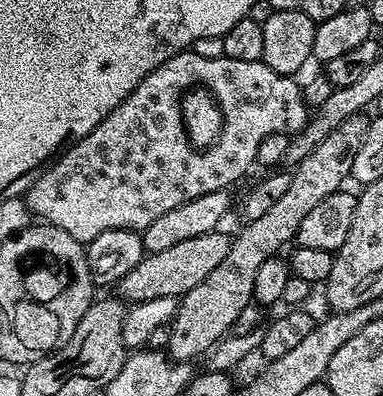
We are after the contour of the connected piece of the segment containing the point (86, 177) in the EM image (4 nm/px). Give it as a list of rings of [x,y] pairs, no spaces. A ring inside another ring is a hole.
[[[191,51],[174,55],[166,63],[162,63],[157,69],[150,71],[150,75],[146,75],[146,79],[142,79],[142,83],[138,83],[138,87],[134,92],[121,105],[114,107],[114,111],[110,111],[110,115],[106,115],[106,119],[102,119],[102,123],[98,123],[98,127],[94,127],[94,131],[90,131],[90,135],[86,135],[80,141],[71,142],[35,178],[37,181],[29,187],[28,193],[26,192],[28,207],[41,222],[57,225],[59,229],[66,231],[66,235],[74,235],[74,239],[78,239],[82,243],[92,241],[98,235],[102,235],[102,231],[114,231],[115,229],[142,231],[146,227],[150,227],[150,223],[154,223],[154,219],[166,215],[166,211],[174,211],[174,207],[182,207],[182,203],[190,203],[190,199],[198,199],[198,195],[210,195],[210,191],[232,187],[232,184],[248,168],[253,168],[256,165],[258,143],[262,143],[262,139],[266,139],[275,133],[291,135],[299,132],[309,119],[310,107],[304,102],[304,91],[301,82],[299,80],[296,82],[296,80],[295,76],[280,76],[278,71],[274,71],[263,61],[243,61],[242,59],[230,59],[225,56],[218,59],[202,59],[202,55]],[[188,133],[192,137],[204,137],[207,133],[212,137],[216,137],[220,133],[220,138],[213,145],[206,146],[205,149],[195,149],[192,146],[191,139],[188,138]]]

